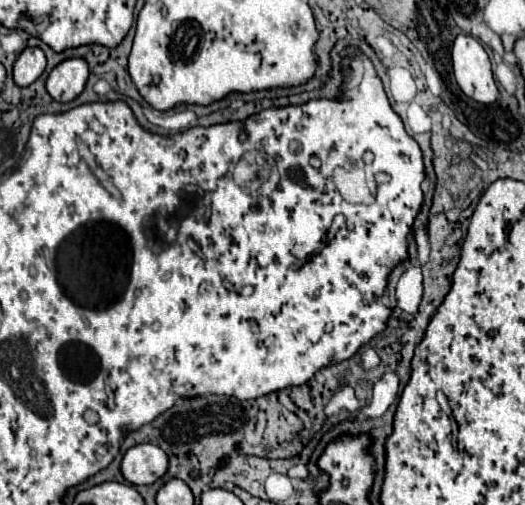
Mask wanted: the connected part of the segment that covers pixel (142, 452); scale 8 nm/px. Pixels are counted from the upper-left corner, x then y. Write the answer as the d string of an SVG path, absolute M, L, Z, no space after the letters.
M142 443L130 447L120 463L120 471L132 485L146 485L160 479L168 469L168 457L160 447Z

